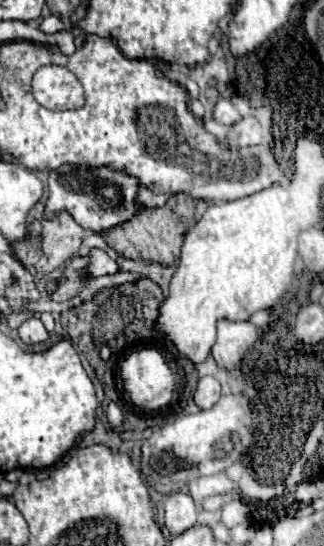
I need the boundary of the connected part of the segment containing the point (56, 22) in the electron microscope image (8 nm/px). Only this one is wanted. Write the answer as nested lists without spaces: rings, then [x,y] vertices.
[[[48,17],[48,19],[42,19],[42,23],[40,23],[40,31],[44,31],[44,33],[56,33],[56,31],[68,29],[68,27],[72,27],[72,25],[64,25],[58,17]]]

